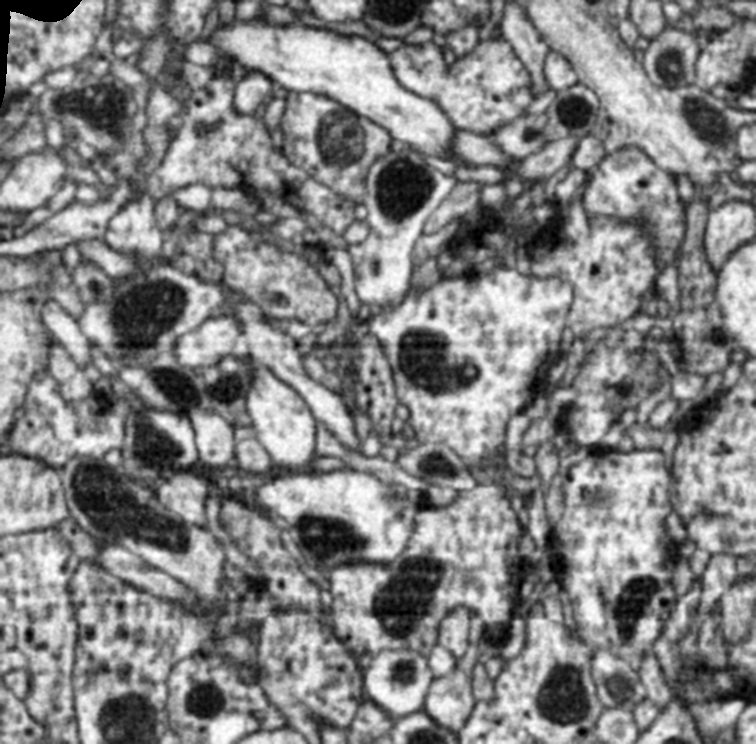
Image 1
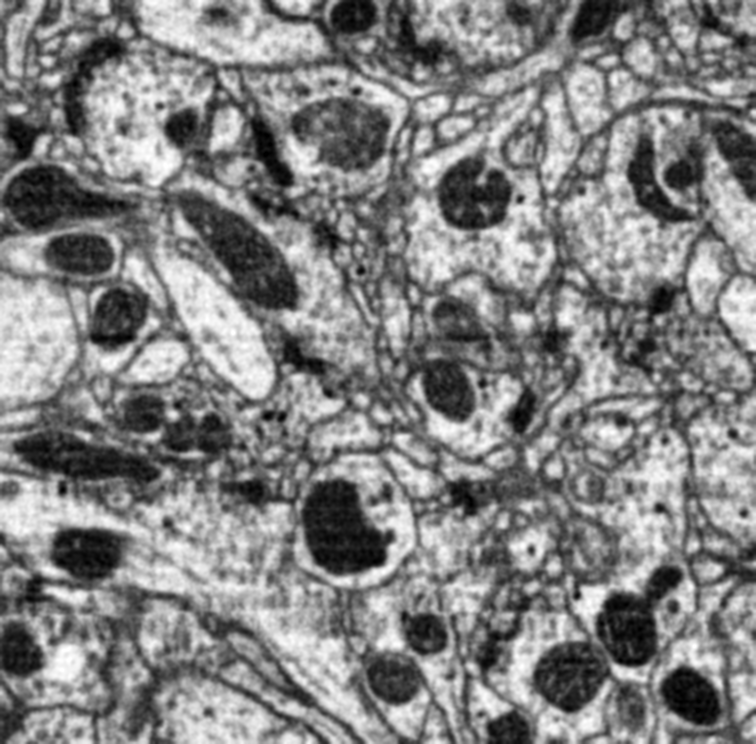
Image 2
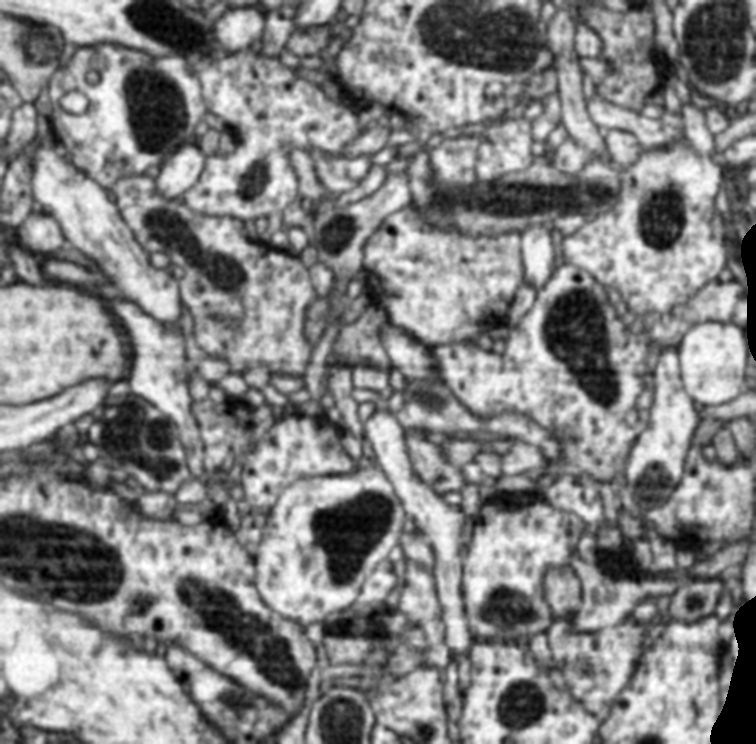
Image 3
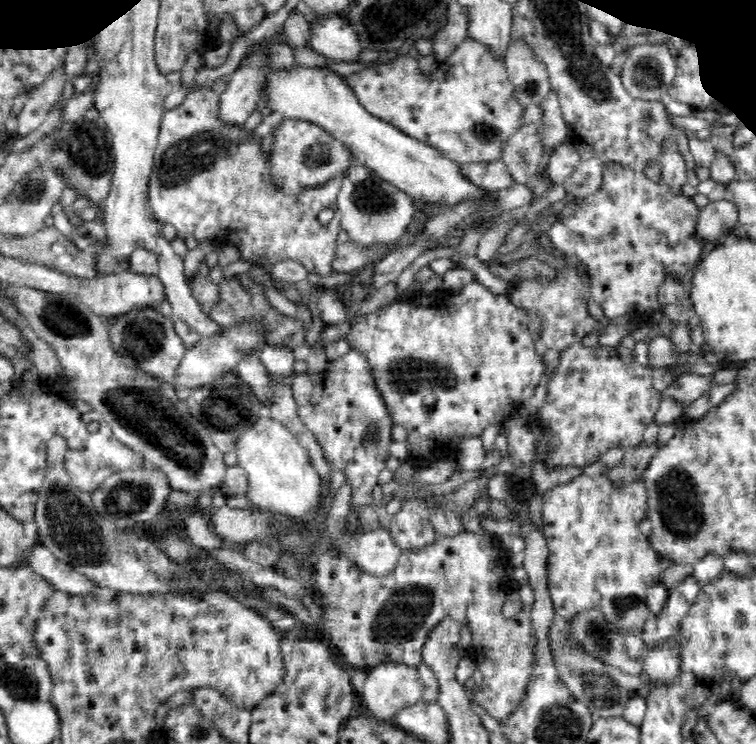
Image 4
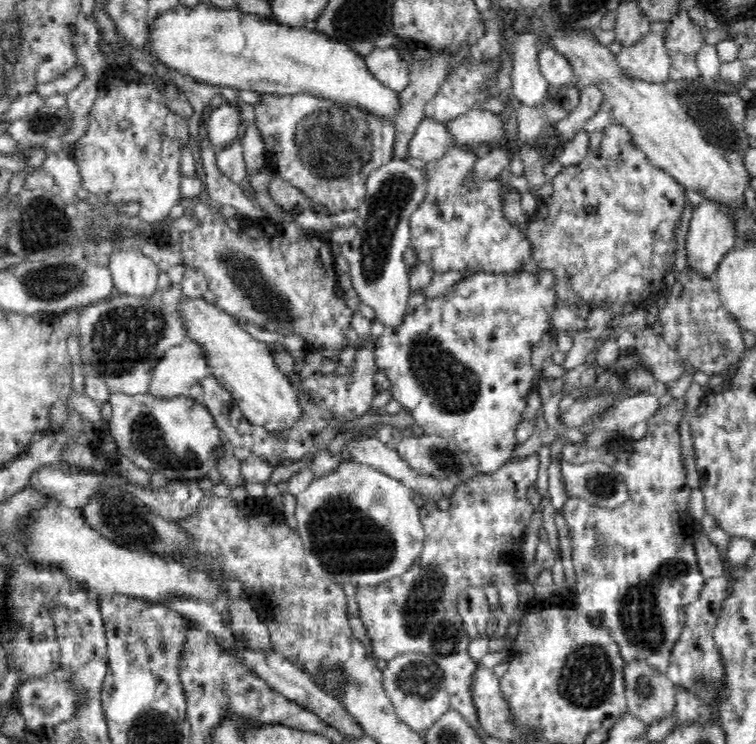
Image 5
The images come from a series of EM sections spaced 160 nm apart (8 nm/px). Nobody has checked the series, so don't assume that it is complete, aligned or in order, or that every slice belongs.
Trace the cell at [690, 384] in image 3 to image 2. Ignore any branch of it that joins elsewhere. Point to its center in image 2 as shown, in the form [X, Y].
[744, 307]

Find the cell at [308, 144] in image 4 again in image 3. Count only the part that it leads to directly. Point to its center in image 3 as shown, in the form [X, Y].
[272, 110]

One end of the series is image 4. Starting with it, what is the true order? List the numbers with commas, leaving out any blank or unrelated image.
4, 1, 5, 2, 3

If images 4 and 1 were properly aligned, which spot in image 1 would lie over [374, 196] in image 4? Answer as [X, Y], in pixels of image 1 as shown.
[400, 174]

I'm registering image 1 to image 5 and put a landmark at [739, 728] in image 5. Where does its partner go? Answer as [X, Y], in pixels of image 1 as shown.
[716, 743]

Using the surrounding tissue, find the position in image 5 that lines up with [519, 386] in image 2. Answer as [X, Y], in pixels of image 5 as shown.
[522, 382]

